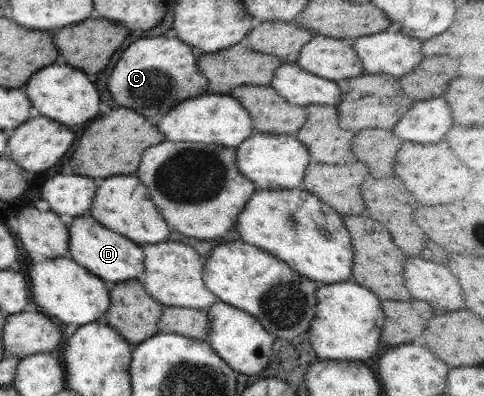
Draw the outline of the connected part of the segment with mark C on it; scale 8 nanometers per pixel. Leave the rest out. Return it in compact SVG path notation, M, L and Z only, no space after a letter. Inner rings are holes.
M140 38L134 44L130 44L120 58L116 60L108 80L106 88L112 96L112 100L118 106L130 106L130 110L142 114L142 116L152 116L170 110L174 104L178 104L184 98L194 98L202 94L208 94L204 88L206 80L196 70L196 60L190 54L190 48L182 44L176 38ZM166 78L166 86L164 86Z

